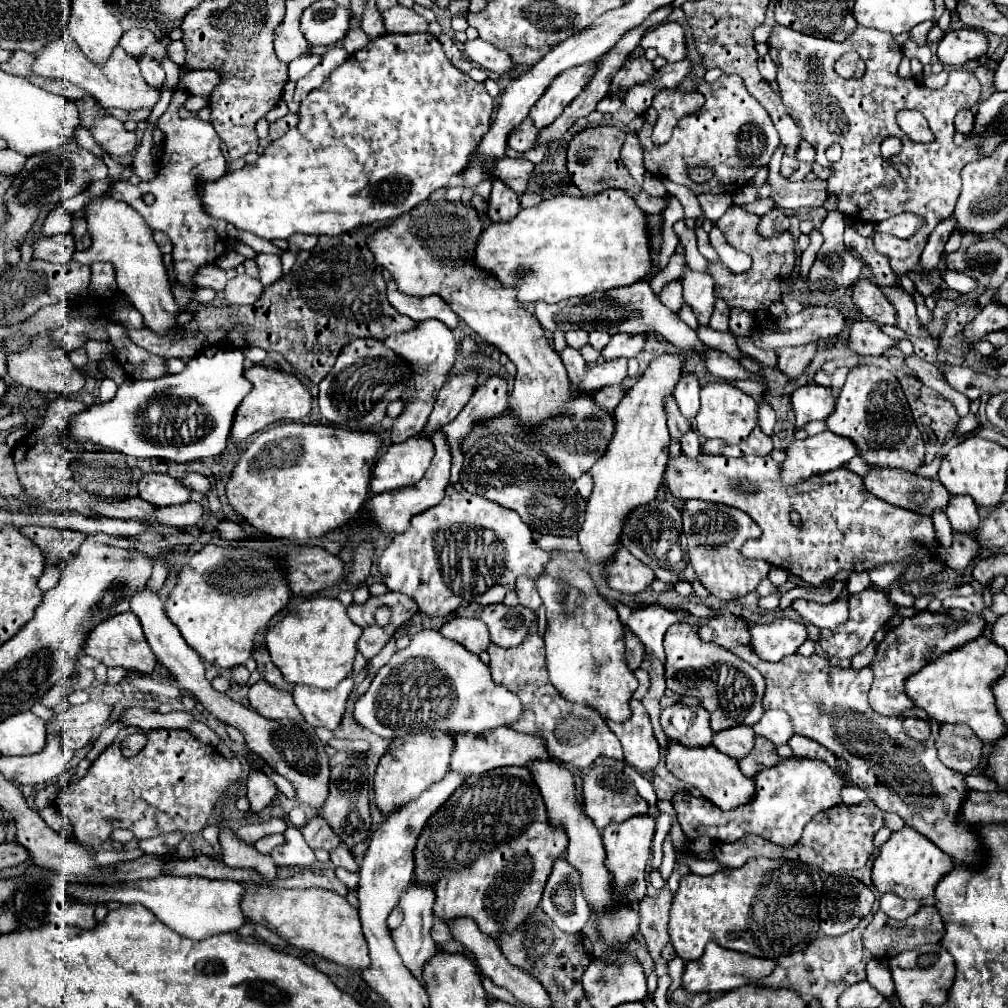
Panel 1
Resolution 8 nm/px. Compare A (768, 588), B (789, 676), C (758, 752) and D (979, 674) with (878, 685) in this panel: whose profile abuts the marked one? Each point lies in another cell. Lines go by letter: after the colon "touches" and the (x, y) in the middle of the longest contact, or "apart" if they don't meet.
A: apart
B: touches (871, 705)
C: apart
D: touches (927, 663)

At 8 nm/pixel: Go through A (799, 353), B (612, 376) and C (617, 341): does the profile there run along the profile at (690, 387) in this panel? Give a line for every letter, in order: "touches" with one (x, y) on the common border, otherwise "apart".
A: apart
B: apart
C: apart

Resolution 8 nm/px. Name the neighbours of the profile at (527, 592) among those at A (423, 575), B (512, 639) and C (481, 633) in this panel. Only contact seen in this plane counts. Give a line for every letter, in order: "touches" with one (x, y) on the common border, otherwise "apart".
A: touches (521, 575)
B: touches (526, 607)
C: apart

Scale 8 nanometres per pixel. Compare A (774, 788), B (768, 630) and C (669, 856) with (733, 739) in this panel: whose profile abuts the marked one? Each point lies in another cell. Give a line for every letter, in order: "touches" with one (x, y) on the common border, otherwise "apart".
A: apart
B: apart
C: apart

